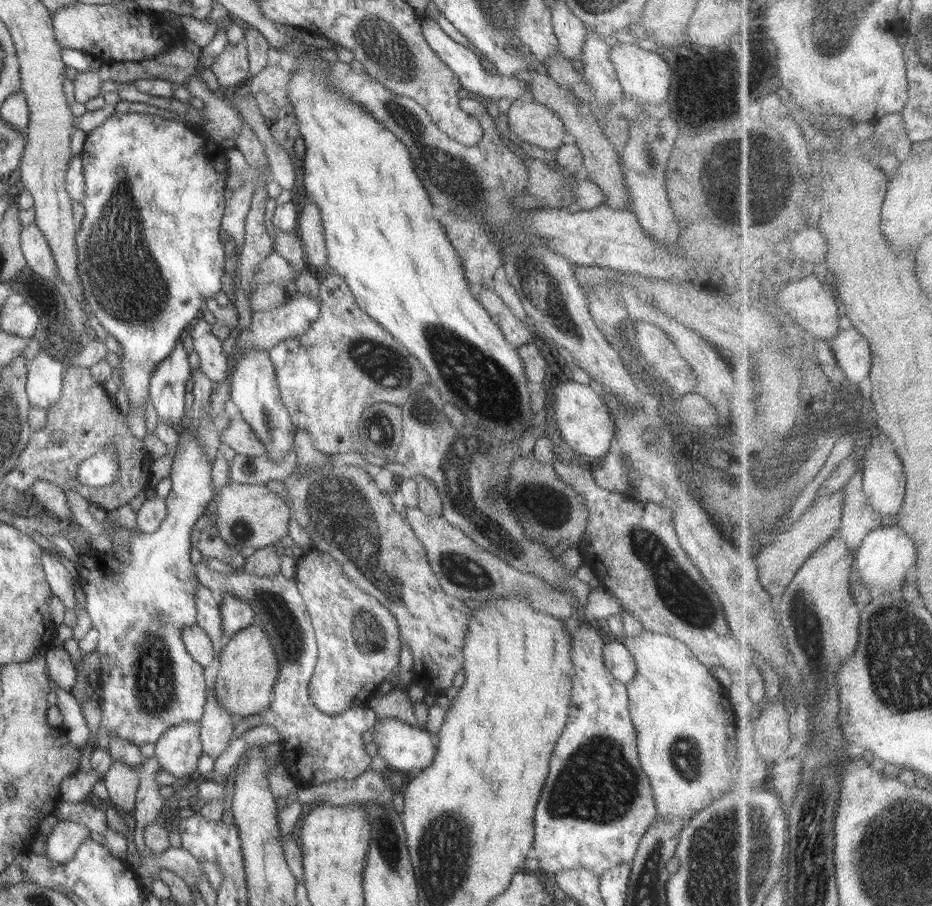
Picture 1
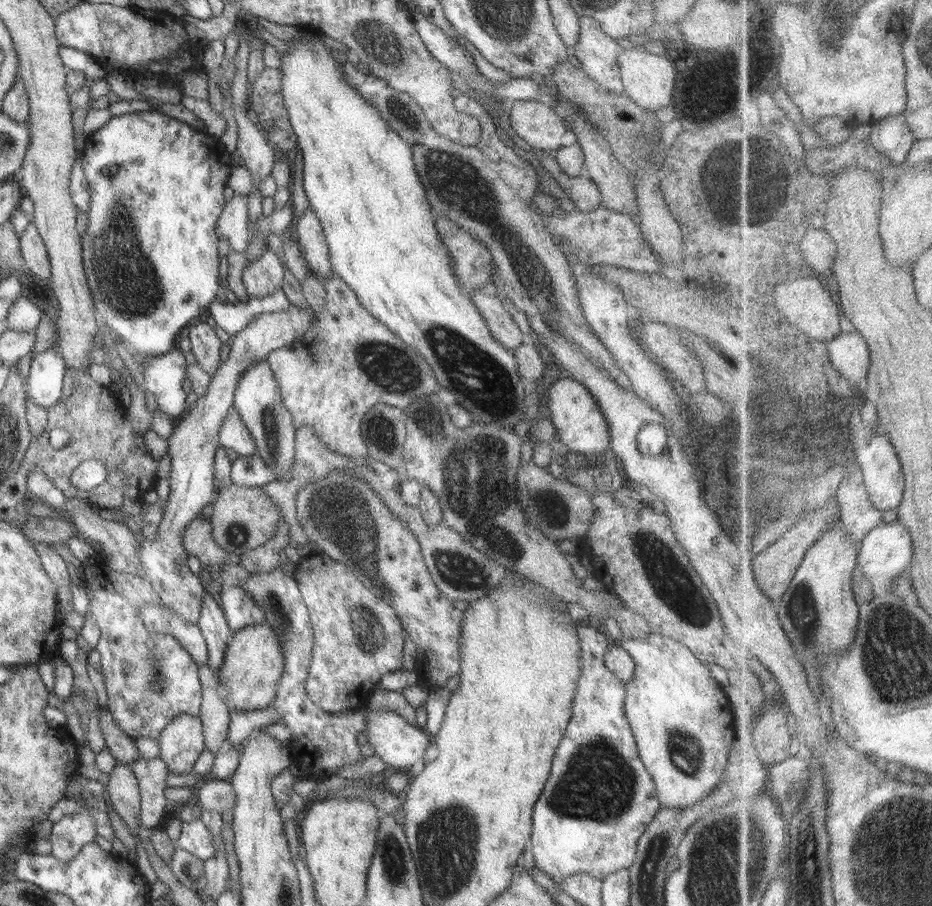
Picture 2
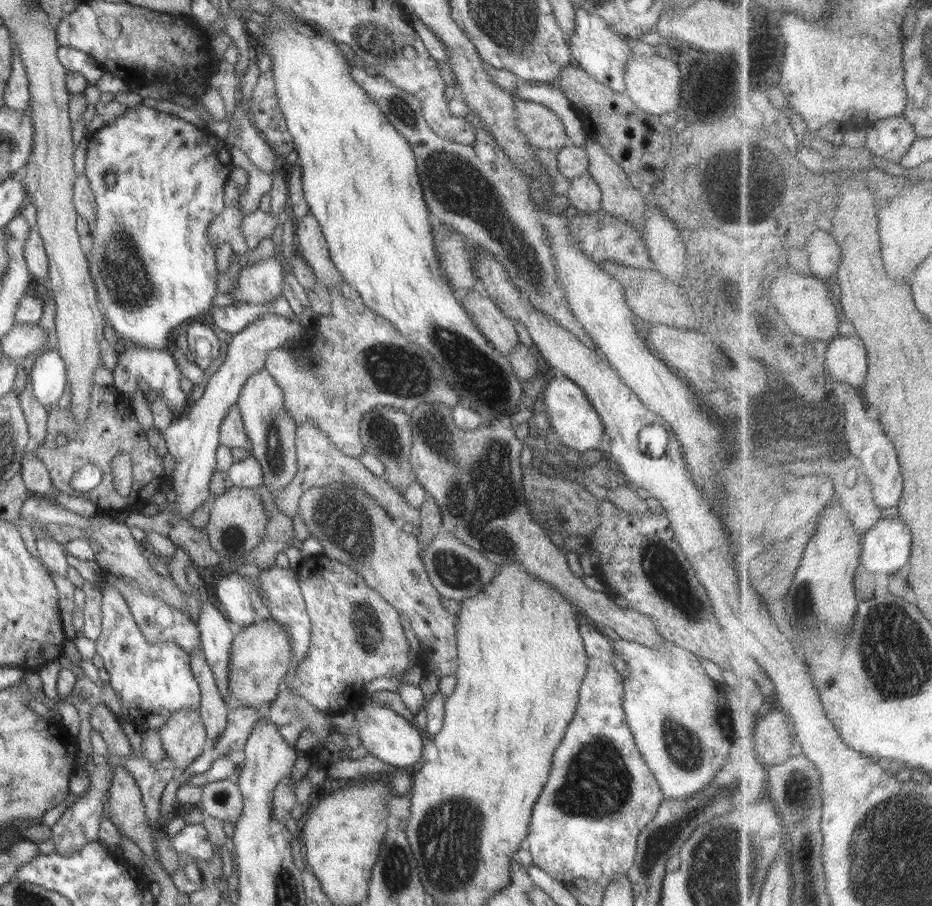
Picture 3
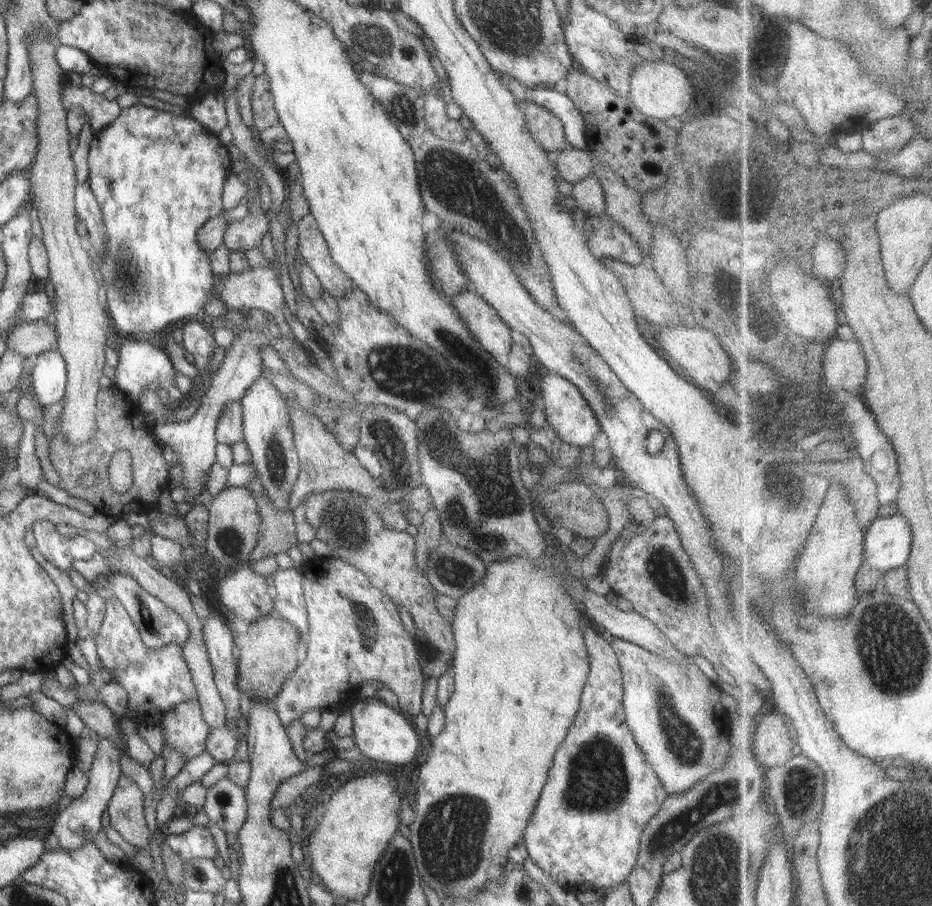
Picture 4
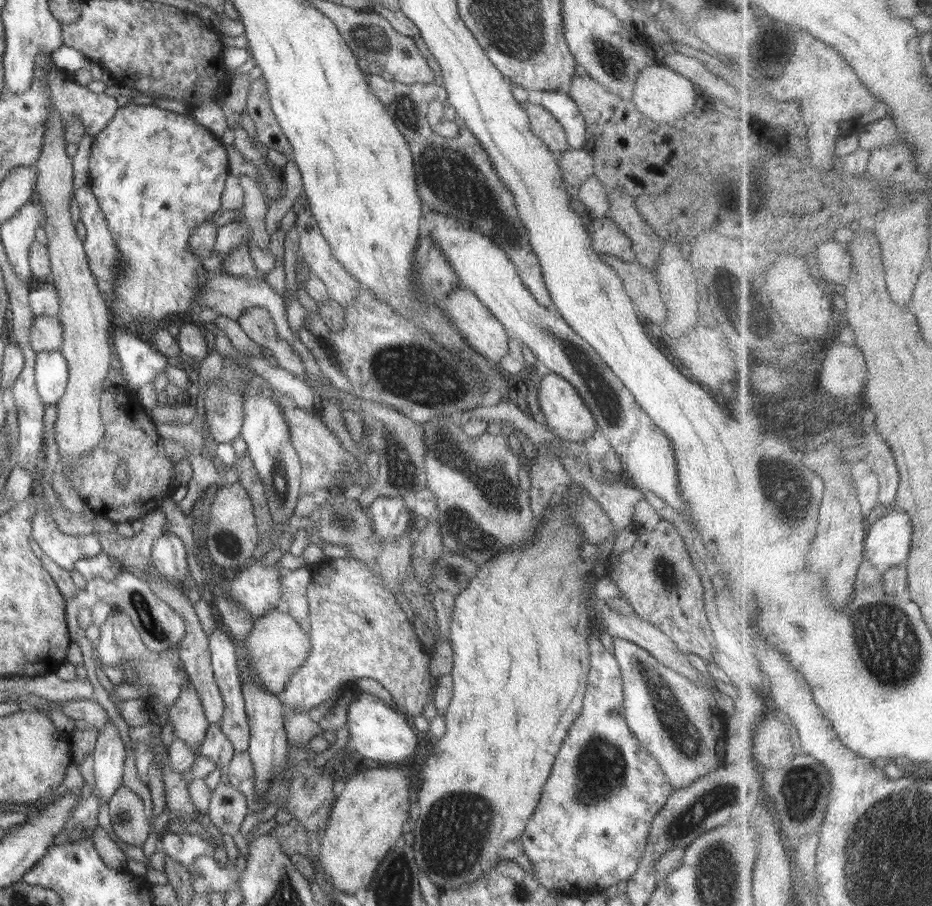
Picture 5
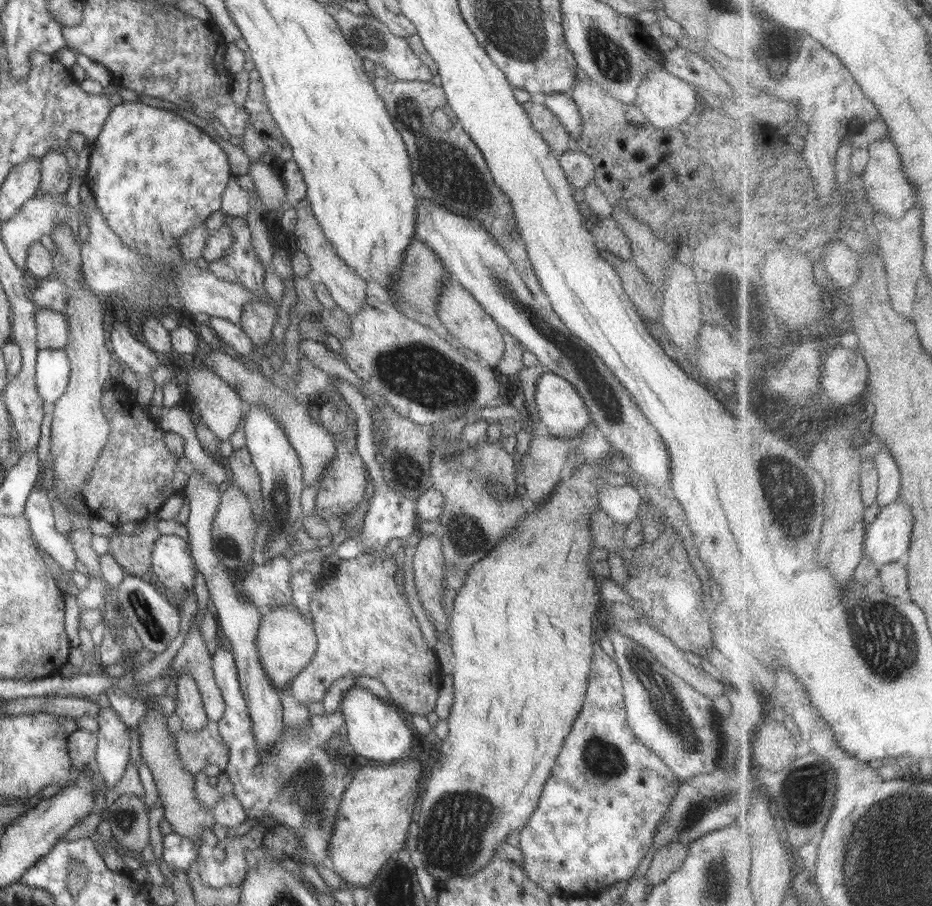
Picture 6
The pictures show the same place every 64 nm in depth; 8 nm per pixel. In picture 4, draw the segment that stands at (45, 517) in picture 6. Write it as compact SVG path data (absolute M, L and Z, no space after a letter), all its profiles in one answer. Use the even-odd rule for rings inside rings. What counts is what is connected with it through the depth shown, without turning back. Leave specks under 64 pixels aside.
M42 520L35 522L31 530L42 556L62 572L73 568L73 560L90 560L95 552L100 551L87 537L76 533L66 536L58 532L57 527L48 520Z

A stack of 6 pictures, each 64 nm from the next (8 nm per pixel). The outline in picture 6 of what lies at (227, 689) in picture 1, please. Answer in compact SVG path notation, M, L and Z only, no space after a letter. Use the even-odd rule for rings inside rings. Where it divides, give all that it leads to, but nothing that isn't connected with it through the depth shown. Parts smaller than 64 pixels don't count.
M293 605L264 607L261 609L261 614L262 619L256 633L256 648L258 648L260 664L268 680L272 680L272 686L282 690L312 661L318 648L318 638L311 618L306 620Z

